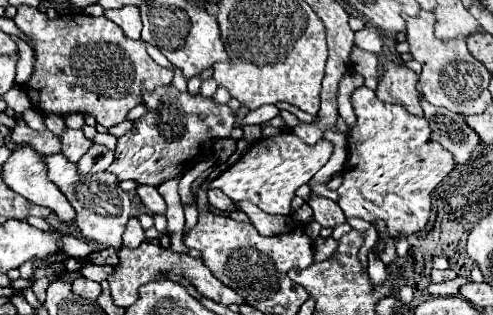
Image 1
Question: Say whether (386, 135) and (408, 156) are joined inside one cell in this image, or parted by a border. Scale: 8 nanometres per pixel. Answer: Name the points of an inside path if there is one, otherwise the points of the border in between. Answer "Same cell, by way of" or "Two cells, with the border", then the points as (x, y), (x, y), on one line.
Same cell, by way of (397, 143)

